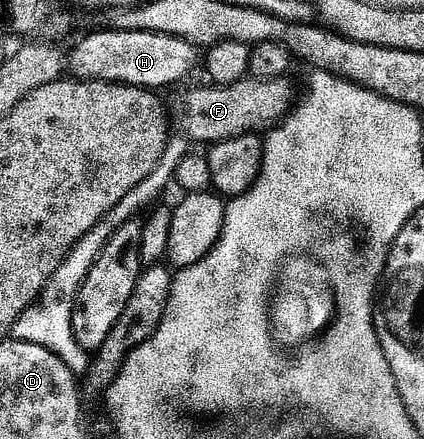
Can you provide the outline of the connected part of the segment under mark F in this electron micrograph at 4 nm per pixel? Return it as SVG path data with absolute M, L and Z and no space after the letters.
M247 77L227 87L215 87L213 85L198 87L195 91L188 92L186 100L182 103L181 134L185 135L191 144L206 143L205 145L213 145L215 143L223 143L229 139L235 139L241 135L269 132L283 122L295 106L294 87L290 82L289 78L285 78L261 83Z

